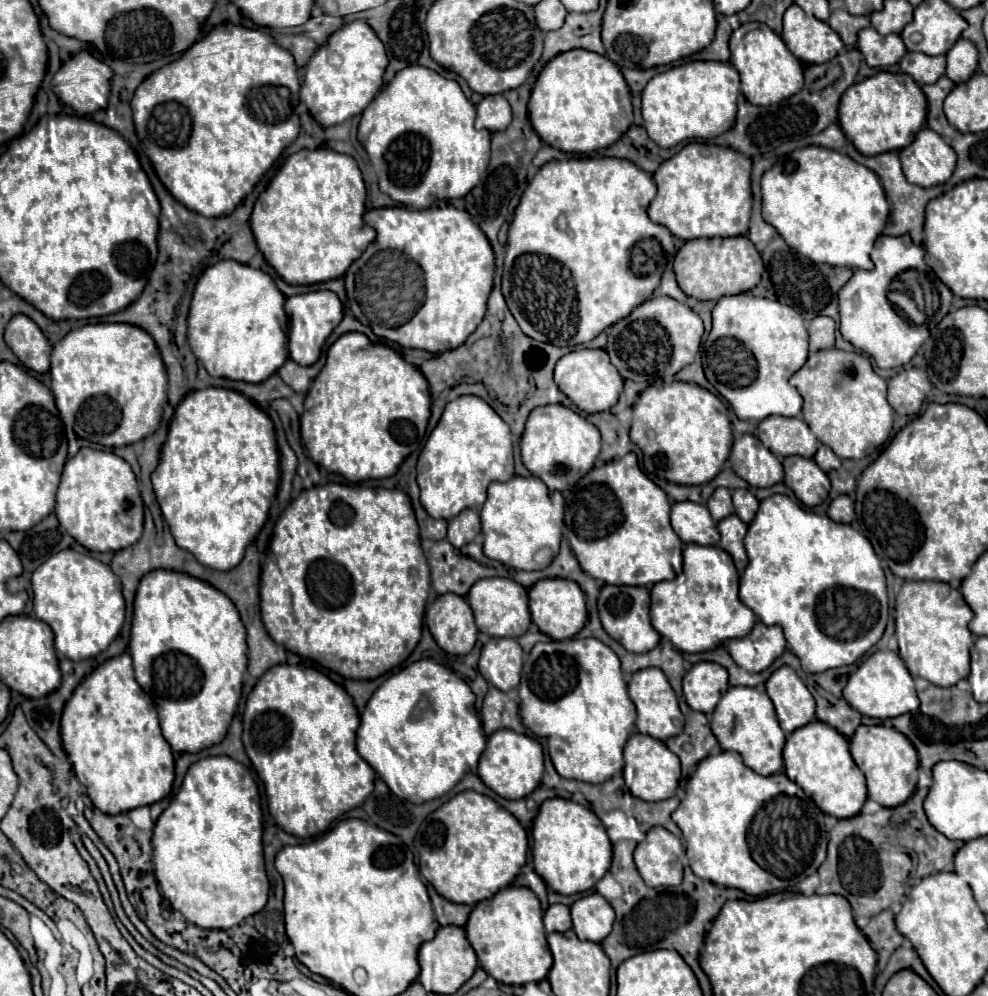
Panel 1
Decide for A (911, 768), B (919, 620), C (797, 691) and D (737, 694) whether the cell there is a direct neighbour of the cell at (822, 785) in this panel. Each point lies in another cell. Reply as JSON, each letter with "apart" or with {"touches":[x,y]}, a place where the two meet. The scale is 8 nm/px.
{"A":{"touches":[858,767]},"B":"apart","C":{"touches":[801,726]},"D":{"touches":[782,752]}}

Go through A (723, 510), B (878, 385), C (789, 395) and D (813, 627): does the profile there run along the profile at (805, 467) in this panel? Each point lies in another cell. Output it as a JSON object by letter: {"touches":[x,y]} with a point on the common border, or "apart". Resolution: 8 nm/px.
{"A":"apart","B":"apart","C":"apart","D":{"touches":[800,503]}}

